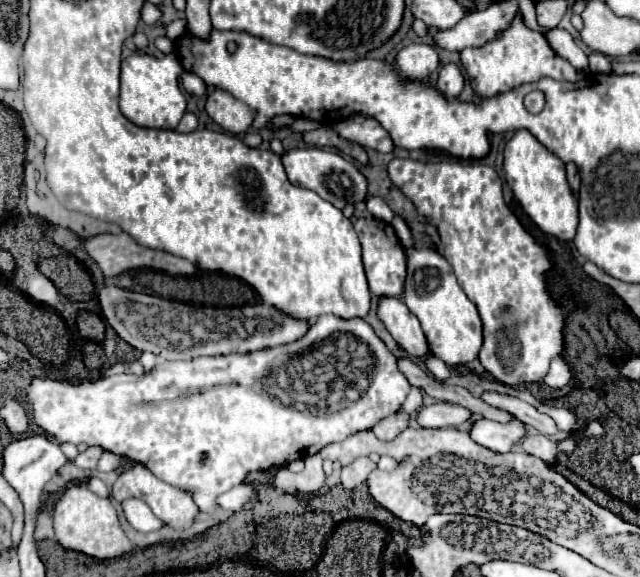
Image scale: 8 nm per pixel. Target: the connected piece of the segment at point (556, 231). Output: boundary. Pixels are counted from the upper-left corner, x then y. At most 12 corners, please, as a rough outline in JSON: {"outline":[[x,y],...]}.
{"outline":[[527,129],[505,145],[505,181],[539,229],[571,241],[565,163]]}

